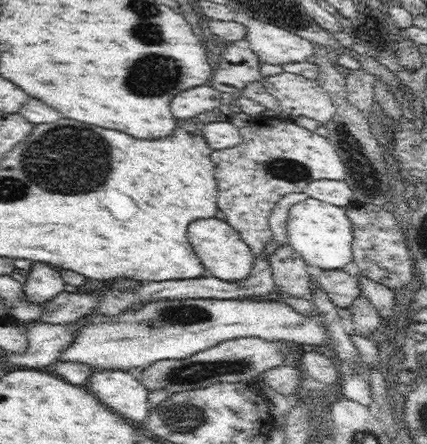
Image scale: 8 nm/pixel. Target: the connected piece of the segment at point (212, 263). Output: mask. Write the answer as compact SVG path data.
M216 217L200 218L196 222L190 222L187 234L207 273L226 282L240 282L250 276L255 259L254 253L231 224Z

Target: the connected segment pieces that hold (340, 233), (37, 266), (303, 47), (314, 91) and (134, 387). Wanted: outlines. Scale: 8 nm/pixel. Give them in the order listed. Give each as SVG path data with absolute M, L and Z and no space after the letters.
M305 198L290 207L287 222L287 242L302 255L307 265L323 270L342 269L352 256L352 223L344 207L322 202L315 198Z
M34 262L25 274L27 279L23 284L23 298L36 309L64 291L65 283L60 280L58 269L50 264Z
M251 19L244 39L261 63L290 64L304 62L314 53L314 44L270 24Z
M284 71L262 80L264 88L277 98L284 117L306 116L325 125L334 116L334 105L318 81Z
M120 369L96 370L87 386L115 413L145 424L151 410L148 404L149 391L134 373Z

